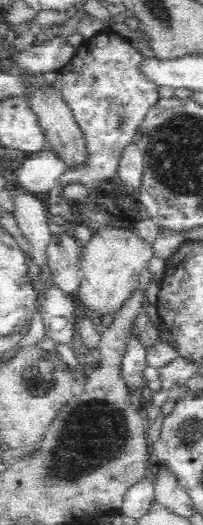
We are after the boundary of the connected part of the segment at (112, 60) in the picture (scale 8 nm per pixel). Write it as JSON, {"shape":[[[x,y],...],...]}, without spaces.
{"shape":[[[108,30],[83,41],[75,59],[58,72],[61,74],[61,79],[57,81],[61,96],[69,104],[85,136],[89,148],[89,165],[77,171],[66,170],[57,177],[55,193],[61,193],[61,189],[73,183],[93,190],[105,181],[117,178],[124,145],[133,139],[146,109],[158,100],[157,87],[142,79],[134,69],[140,55],[131,42]]]}

